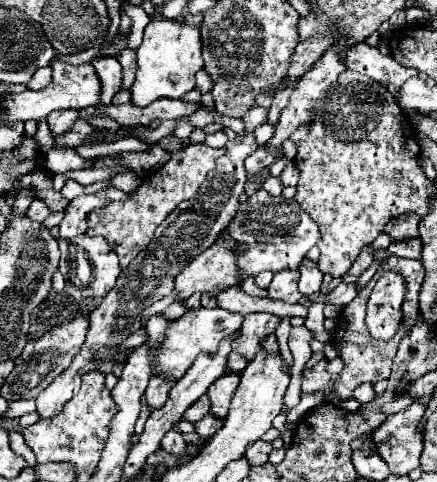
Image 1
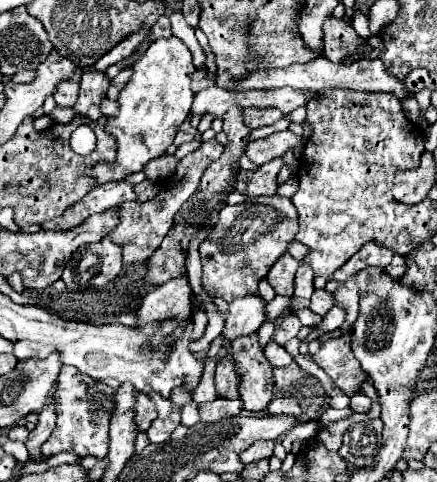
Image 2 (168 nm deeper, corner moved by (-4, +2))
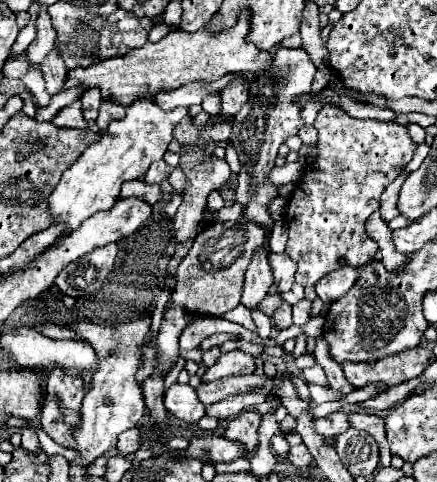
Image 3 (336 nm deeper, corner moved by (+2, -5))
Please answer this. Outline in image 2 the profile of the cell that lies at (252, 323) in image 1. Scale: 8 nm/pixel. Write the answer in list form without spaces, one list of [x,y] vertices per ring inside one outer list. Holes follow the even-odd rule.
[[[259,335],[239,337],[233,341],[233,359],[235,371],[239,373],[239,395],[247,411],[263,411],[273,399],[273,365],[267,361],[263,347],[259,345]]]

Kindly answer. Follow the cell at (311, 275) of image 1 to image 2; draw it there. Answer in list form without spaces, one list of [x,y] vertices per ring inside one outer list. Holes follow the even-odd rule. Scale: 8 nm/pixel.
[[[301,263],[299,269],[297,269],[297,275],[295,275],[295,297],[305,297],[309,299],[315,291],[315,285],[313,285],[313,269],[307,265],[307,263]]]

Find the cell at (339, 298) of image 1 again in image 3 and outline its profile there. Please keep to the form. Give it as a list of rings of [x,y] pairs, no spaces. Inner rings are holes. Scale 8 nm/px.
[[[301,300],[293,306],[293,324],[307,324],[309,322],[309,310],[311,310],[311,302]]]

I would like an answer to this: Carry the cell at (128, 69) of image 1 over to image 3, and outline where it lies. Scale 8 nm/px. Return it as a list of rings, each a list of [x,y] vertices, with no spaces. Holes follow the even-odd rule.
[[[111,100],[101,102],[99,116],[97,116],[99,134],[105,134],[105,128],[109,126],[109,122],[113,122],[113,120],[121,120],[121,118],[125,118],[125,106],[115,104],[115,102],[111,102]]]

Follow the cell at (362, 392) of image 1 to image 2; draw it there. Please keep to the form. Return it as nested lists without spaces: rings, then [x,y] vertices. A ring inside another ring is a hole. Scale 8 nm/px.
[[[355,393],[351,397],[351,409],[355,409],[357,413],[367,413],[371,409],[371,399],[365,397],[363,393]]]

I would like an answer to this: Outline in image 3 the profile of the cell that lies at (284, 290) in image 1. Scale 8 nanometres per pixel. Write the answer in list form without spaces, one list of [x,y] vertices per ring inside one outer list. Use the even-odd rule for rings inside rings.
[[[269,254],[269,264],[273,268],[279,292],[287,292],[295,282],[297,264],[293,264],[293,260],[287,254]]]

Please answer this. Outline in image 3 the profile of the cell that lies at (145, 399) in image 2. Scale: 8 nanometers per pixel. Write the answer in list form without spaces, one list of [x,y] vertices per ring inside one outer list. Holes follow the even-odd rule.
[[[131,428],[131,430],[127,430],[119,436],[117,450],[119,450],[121,456],[127,456],[127,454],[133,454],[133,452],[139,450],[139,438],[137,436],[141,436],[139,428]]]

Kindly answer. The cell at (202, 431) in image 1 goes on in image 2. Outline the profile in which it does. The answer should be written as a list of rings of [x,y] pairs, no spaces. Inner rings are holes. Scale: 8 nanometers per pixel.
[[[215,399],[211,403],[199,405],[199,415],[201,415],[201,421],[205,421],[205,423],[213,423],[213,421],[219,421],[223,417],[233,417],[233,415],[239,415],[241,411],[243,411],[241,401]]]

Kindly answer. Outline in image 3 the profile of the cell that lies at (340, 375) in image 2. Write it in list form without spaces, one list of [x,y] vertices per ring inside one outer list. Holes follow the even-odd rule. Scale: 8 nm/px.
[[[315,364],[313,368],[307,368],[303,370],[303,376],[305,376],[305,382],[313,382],[313,384],[321,384],[321,386],[327,386],[327,376],[323,372],[323,368],[319,364]]]

